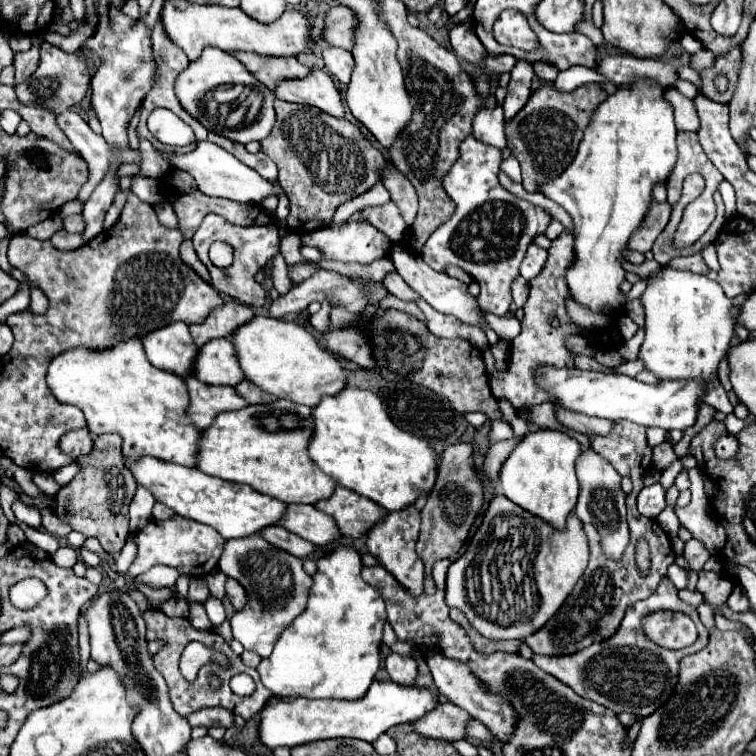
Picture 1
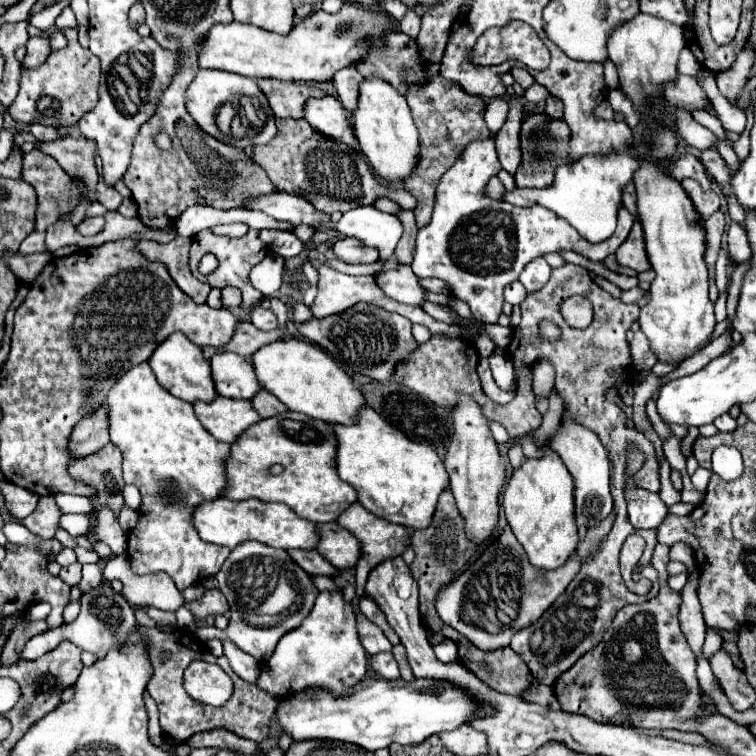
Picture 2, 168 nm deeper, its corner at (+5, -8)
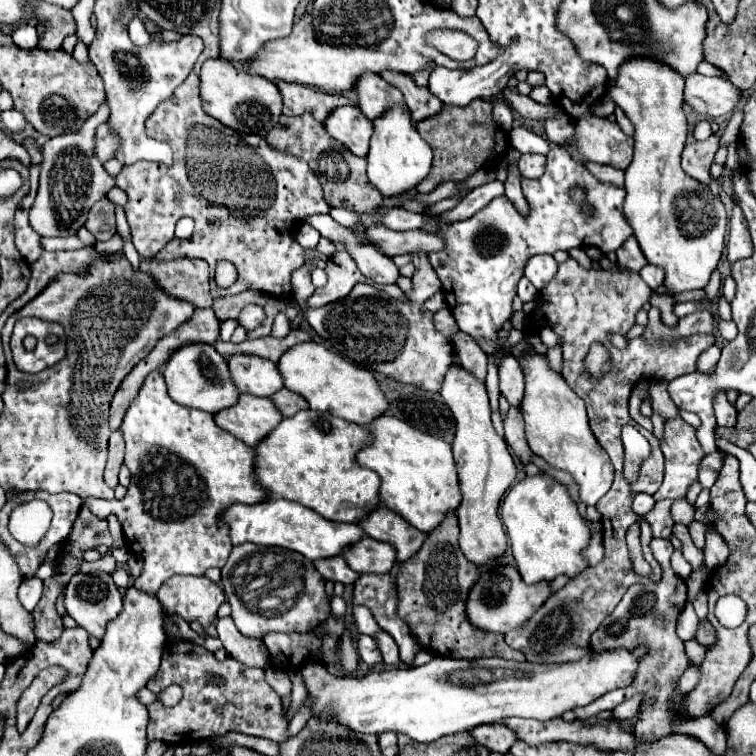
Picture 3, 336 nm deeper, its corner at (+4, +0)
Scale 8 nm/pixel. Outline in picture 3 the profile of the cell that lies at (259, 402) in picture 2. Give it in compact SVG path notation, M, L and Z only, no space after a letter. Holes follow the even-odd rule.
M281 388L275 396L271 396L273 398L273 402L277 404L277 408L281 410L281 414L285 416L285 418L291 418L293 414L297 414L299 410L305 410L305 408L309 408L309 404L305 406L305 398L303 396L299 396L299 394L295 394L295 392L289 392L287 388Z

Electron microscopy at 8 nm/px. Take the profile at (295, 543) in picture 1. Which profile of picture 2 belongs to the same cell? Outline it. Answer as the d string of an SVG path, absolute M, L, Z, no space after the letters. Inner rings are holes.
M294 548L294 550L286 550L286 552L310 576L314 576L314 574L324 574L324 576L338 574L338 570L332 564L328 564L316 550L300 550L300 548Z

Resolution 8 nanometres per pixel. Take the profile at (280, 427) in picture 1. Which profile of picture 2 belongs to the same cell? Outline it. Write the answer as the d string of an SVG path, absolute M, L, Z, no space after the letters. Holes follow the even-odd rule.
M290 410L262 418L230 444L230 454L224 460L226 488L222 494L230 500L260 498L264 502L282 502L314 524L334 522L356 500L356 490L336 474L334 448L336 438L322 420ZM272 464L280 464L284 472L268 474L266 470Z

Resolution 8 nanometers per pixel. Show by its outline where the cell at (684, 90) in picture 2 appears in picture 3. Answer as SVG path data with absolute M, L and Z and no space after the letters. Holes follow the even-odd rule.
M693 74L685 80L685 102L711 118L731 114L739 104L743 92L723 78L707 78Z

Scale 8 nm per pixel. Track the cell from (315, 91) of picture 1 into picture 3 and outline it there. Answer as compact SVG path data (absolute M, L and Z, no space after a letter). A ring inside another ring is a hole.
M355 106L337 108L333 116L325 122L327 132L347 146L355 156L365 158L369 152L369 140L373 136L373 122L361 116L361 110Z

